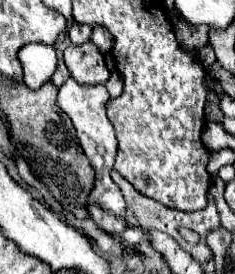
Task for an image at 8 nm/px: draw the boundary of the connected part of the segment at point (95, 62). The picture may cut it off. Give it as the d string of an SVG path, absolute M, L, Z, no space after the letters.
M84 42L80 46L76 44L70 44L66 50L64 50L64 62L72 74L72 78L78 82L78 84L104 84L108 78L110 78L110 70L104 62L104 54L92 44L92 42Z

